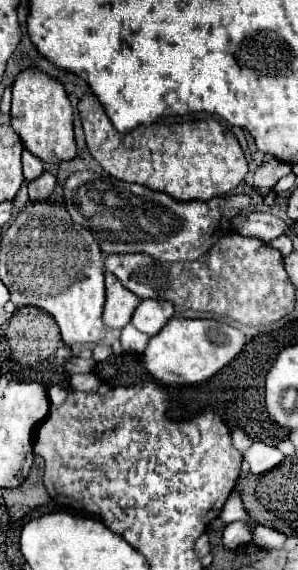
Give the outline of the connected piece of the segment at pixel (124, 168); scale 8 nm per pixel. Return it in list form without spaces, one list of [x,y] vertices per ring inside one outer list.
[[[84,95],[78,103],[78,111],[80,111],[90,155],[104,167],[106,173],[110,173],[116,179],[122,179],[128,183],[140,183],[154,191],[164,191],[178,201],[192,201],[192,199],[208,201],[212,197],[222,197],[230,193],[248,173],[248,161],[242,153],[238,139],[216,119],[194,121],[194,123],[172,123],[172,125],[166,125],[166,123],[138,125],[130,133],[120,133],[114,129],[112,121],[104,113],[104,107],[94,95]]]

